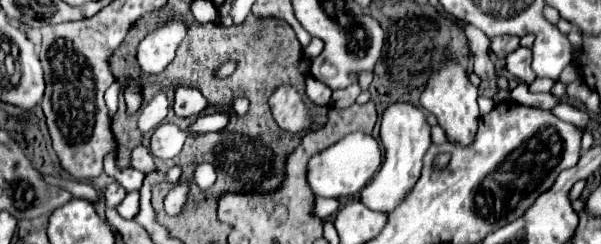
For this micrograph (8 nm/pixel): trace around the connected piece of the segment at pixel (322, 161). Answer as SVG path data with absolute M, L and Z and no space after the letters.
M350 133L340 139L336 145L328 147L320 155L314 155L308 163L308 183L316 197L348 197L358 193L364 185L368 185L374 173L382 165L382 147L380 143L366 133Z

